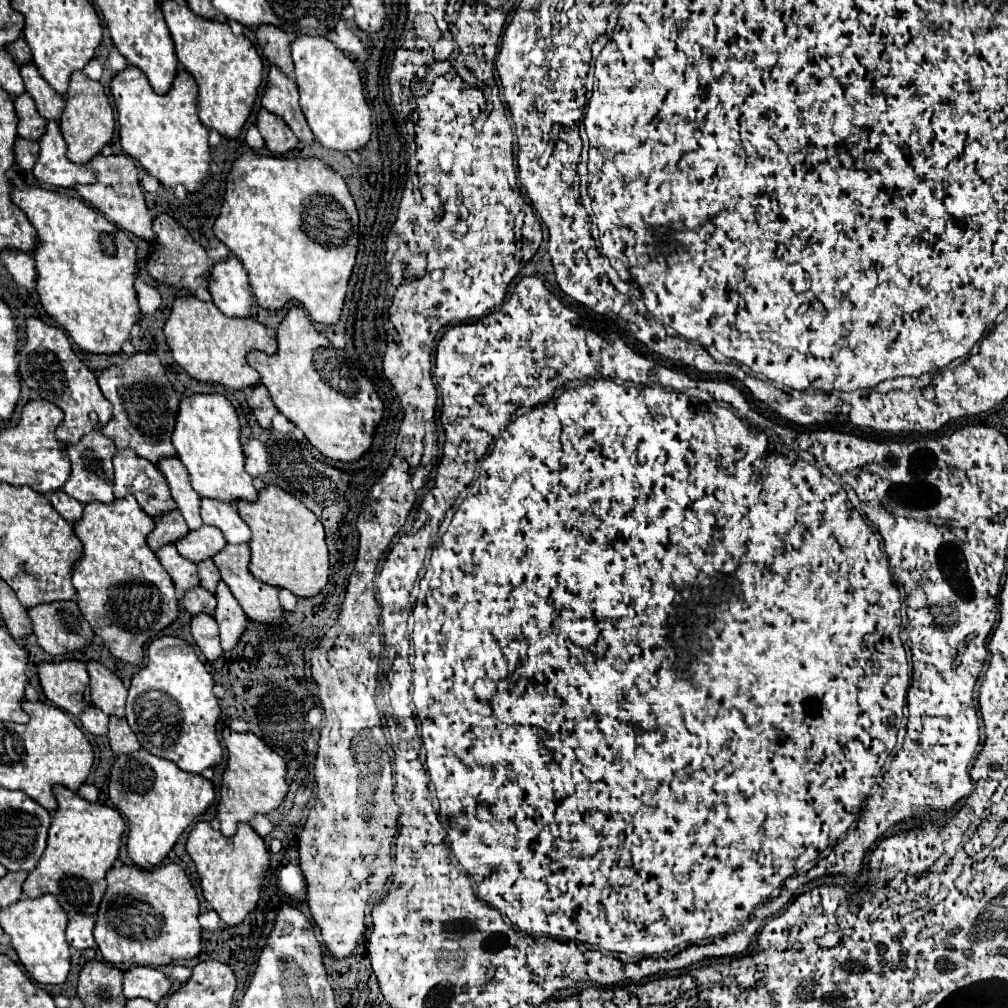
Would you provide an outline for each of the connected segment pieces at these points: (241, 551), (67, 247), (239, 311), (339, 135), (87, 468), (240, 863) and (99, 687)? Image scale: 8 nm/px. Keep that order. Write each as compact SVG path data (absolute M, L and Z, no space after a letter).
M232 545L232 549L230 547L224 549L224 553L216 555L214 563L222 573L222 581L230 587L232 595L240 601L248 619L252 619L256 623L262 623L262 625L268 625L268 627L272 627L272 625L280 627L284 623L284 607L278 599L278 589L272 589L270 585L264 585L248 569L248 563L250 563L250 547L248 545Z
M40 187L16 189L12 201L28 215L30 223L36 227L40 237L40 247L32 253L36 259L36 291L46 313L58 321L62 329L74 339L74 343L84 353L96 355L116 355L122 351L122 345L130 337L130 329L140 321L142 313L138 307L138 295L134 289L136 281L136 245L132 239L118 229L114 223L106 221L102 213L86 207L80 199L46 191Z
M230 255L228 261L214 265L208 291L214 305L226 317L252 317L256 299L248 283L248 271L244 271L244 265L234 255Z
M298 37L292 43L292 59L296 65L300 107L316 141L326 149L342 153L366 147L372 135L372 113L364 97L358 67L324 37Z
M90 433L88 437L82 437L80 443L68 445L66 451L72 461L72 475L70 481L64 485L64 491L72 495L76 501L80 501L82 505L92 501L100 501L106 505L114 503L114 495L112 495L112 477L114 477L112 459L116 455L114 441L108 439L104 433Z
M200 821L190 833L186 849L200 875L204 899L216 909L226 925L240 925L244 917L256 909L260 899L260 885L270 867L270 853L262 837L248 823L244 823L238 825L238 833L234 837L226 839L220 831L212 829L210 823Z
M90 661L86 667L90 673L90 689L92 689L94 707L102 709L106 715L124 717L126 715L124 705L128 695L128 689L124 687L124 683L112 671L108 671L102 663Z

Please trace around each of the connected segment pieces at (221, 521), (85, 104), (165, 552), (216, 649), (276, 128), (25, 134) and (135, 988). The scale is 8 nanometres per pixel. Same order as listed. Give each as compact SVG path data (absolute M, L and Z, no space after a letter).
M202 499L202 519L206 525L218 527L228 543L250 543L250 529L238 515L236 507L224 505L224 501Z
M76 71L70 79L70 89L66 95L66 109L60 119L60 129L64 135L64 141L68 145L68 159L76 165L84 165L92 161L104 145L112 141L114 135L114 111L108 103L106 91L98 81L88 79L82 71Z
M164 545L164 549L160 549L156 553L156 557L160 559L162 567L168 571L168 575L172 577L178 593L186 593L192 587L200 585L200 577L198 577L198 567L194 563L190 563L188 559L184 559L174 545Z
M200 613L200 617L192 617L192 637L196 645L202 649L208 661L216 661L224 649L220 647L220 637L218 637L218 625L214 617Z
M260 109L256 125L258 125L258 129L260 129L260 133L262 133L264 141L266 141L266 147L274 155L286 157L286 155L290 155L298 147L298 139L288 129L288 125L280 117L268 113L266 109Z
M22 93L20 97L16 97L14 101L16 113L18 113L18 133L22 139L30 139L30 141L40 141L40 137L46 131L48 121L42 119L36 111L34 99L28 93Z
M134 967L124 973L124 995L142 997L152 1003L158 1003L168 995L172 981L156 967Z

